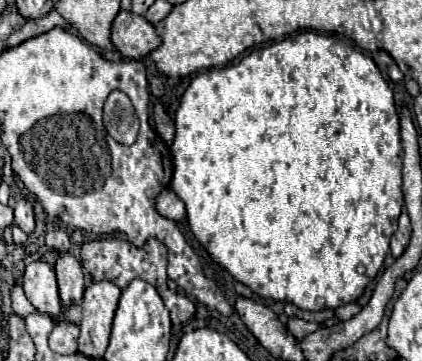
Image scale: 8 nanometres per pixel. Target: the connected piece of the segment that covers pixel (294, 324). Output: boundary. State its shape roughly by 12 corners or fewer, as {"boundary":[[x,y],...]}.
{"boundary":[[290,317],[286,327],[300,341],[318,331],[320,323]]}

